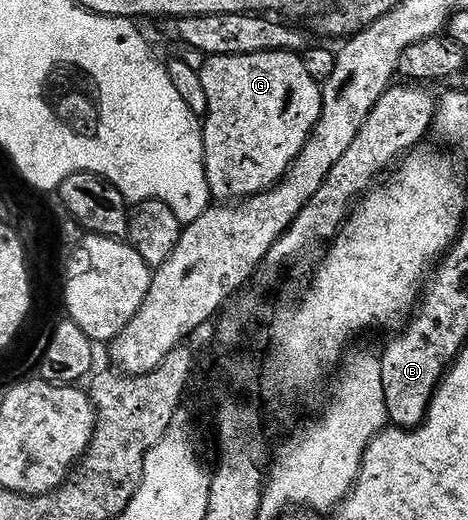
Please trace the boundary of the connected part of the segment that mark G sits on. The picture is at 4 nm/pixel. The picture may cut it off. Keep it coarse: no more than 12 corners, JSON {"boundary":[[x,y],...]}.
{"boundary":[[298,53],[213,54],[206,178],[217,198],[280,182],[321,116]]}

